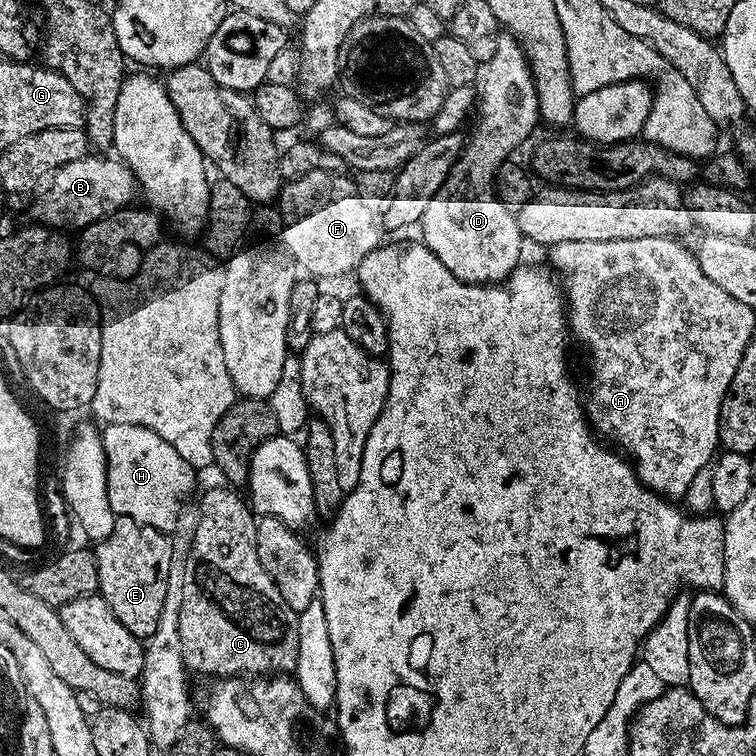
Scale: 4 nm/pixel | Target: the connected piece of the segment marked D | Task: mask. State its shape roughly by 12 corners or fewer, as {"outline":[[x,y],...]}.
{"outline":[[513,36],[483,69],[472,137],[418,231],[463,284],[526,241],[496,172],[541,123]]}

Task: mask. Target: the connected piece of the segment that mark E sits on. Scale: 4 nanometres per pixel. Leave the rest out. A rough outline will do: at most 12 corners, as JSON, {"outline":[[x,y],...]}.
{"outline":[[128,516],[95,545],[98,594],[144,642],[173,541]]}

